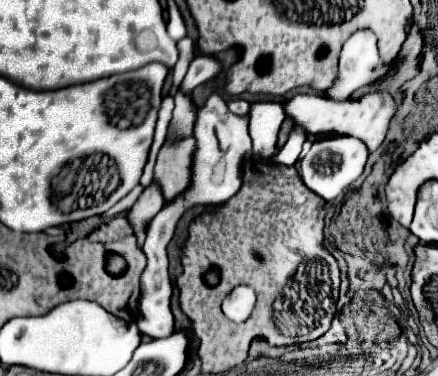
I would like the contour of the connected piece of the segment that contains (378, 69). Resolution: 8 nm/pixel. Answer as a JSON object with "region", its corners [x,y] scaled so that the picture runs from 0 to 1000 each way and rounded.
{"region":[[[824,77],[806,88],[783,120],[774,152],[774,205],[756,237],[742,242],[751,263],[792,263],[801,247],[838,221],[852,221],[865,205],[888,199],[897,168],[874,173],[861,141],[856,88]]]}

